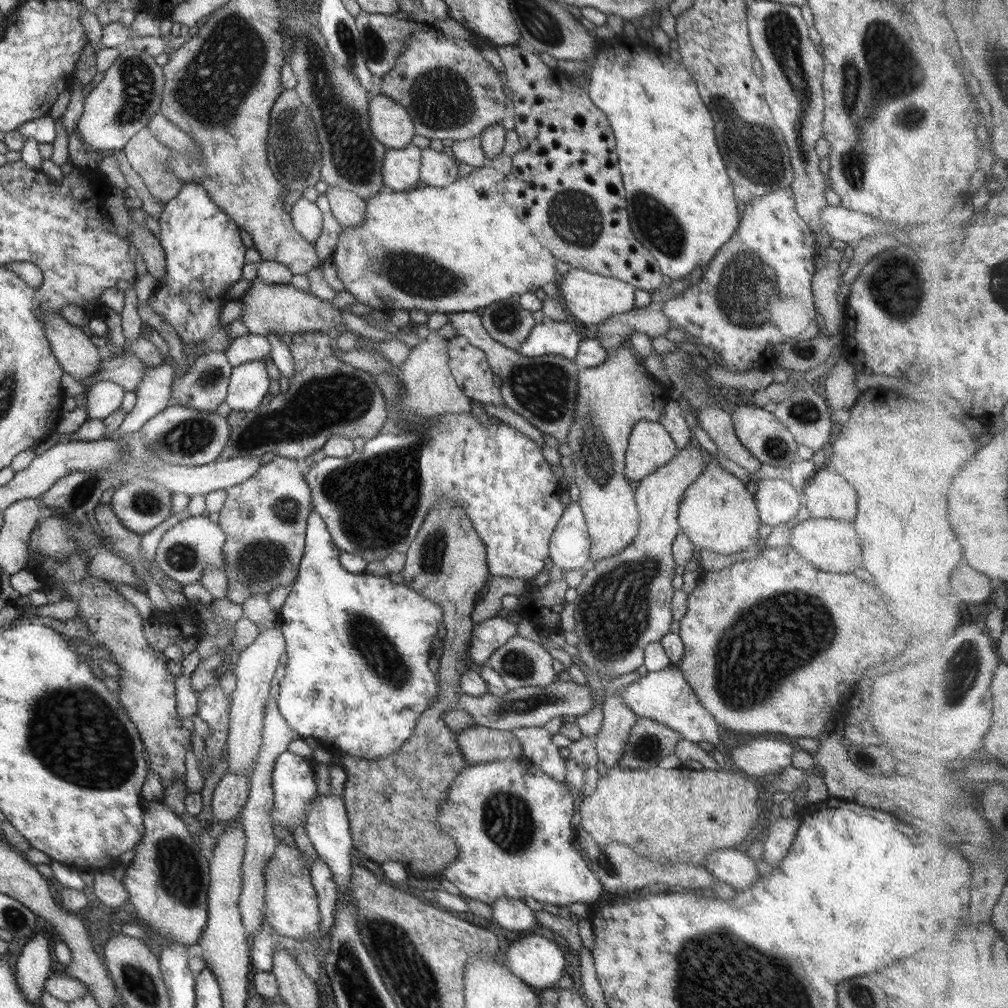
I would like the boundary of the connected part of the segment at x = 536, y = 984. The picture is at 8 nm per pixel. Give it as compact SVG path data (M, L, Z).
M530 936L510 945L505 964L524 984L537 991L557 988L566 971L564 951L555 941L542 936Z

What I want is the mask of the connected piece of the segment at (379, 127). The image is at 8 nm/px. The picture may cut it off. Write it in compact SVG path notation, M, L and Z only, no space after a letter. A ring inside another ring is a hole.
M380 94L370 100L369 115L373 135L388 149L407 148L416 136L410 113L390 97Z

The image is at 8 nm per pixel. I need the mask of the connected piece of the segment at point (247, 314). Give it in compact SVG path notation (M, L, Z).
M255 278L246 292L241 296L243 309L241 310L242 324L248 332L267 336L269 332L277 336L294 334L304 335L306 332L326 332L334 328L340 335L345 330L340 309L330 301L314 296L310 291L296 289L291 283L277 285L265 283L262 279Z

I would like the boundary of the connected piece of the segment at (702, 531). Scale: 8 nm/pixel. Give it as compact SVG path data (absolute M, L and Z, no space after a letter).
M711 460L702 474L685 488L677 518L680 533L688 537L696 550L710 550L720 555L736 554L754 546L760 540L762 522L755 508L755 498L747 491L747 486Z

